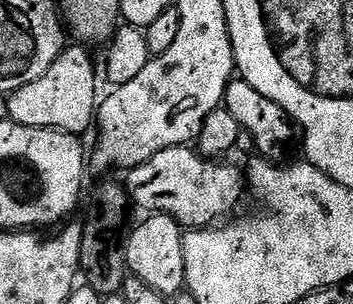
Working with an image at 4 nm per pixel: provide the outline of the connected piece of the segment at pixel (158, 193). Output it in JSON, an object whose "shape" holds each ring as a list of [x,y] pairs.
{"shape":[[[189,146],[168,148],[155,154],[155,158],[151,158],[145,164],[140,164],[138,168],[128,169],[127,191],[129,199],[136,207],[138,204],[142,208],[142,213],[170,216],[175,218],[185,230],[196,230],[216,225],[218,222],[224,221],[228,217],[225,215],[241,200],[242,169],[240,172],[239,169],[232,168],[231,165],[225,163],[229,162],[214,162]]]}

